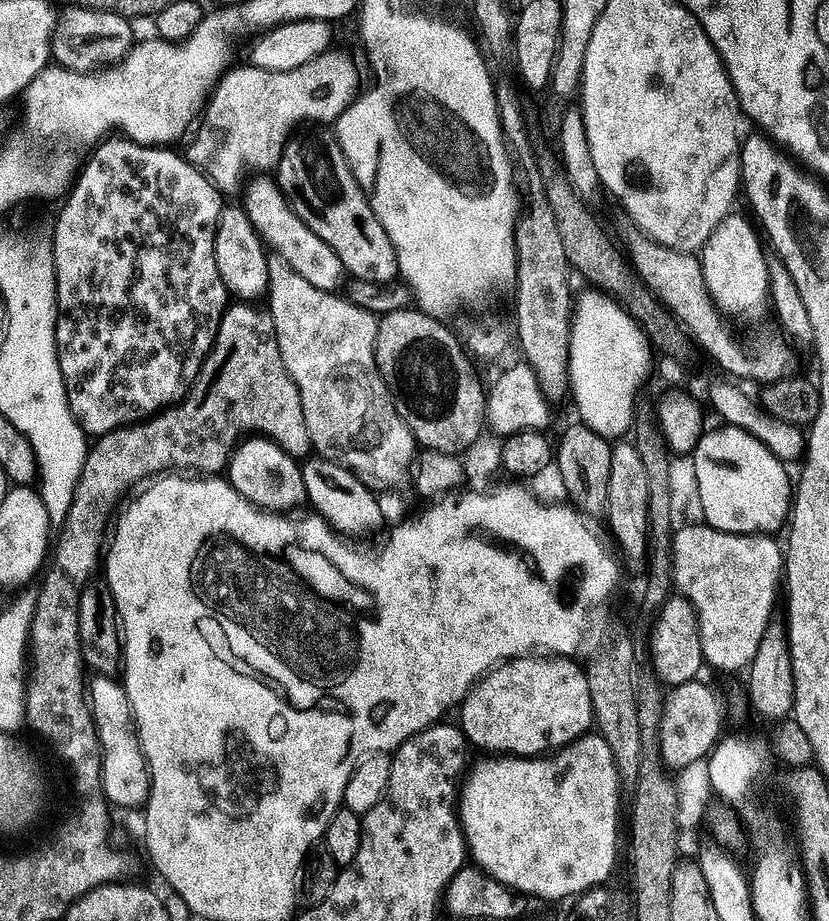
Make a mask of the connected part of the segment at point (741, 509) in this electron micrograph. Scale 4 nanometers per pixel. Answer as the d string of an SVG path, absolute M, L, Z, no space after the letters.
M720 427L717 432L705 431L694 453L703 523L735 536L776 534L785 527L794 503L794 480L788 477L789 469L758 438L742 429Z

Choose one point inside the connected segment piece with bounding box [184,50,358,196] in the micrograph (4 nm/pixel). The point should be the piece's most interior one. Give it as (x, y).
(251, 114)

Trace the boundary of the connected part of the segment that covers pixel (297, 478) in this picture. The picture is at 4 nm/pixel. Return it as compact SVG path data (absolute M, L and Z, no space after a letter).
M245 439L232 453L232 461L226 469L226 479L234 490L238 490L238 494L242 494L242 498L266 512L292 514L297 511L295 508L299 504L308 504L303 467L273 440Z

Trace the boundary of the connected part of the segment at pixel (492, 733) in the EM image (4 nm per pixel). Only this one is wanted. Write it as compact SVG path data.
M540 654L530 656L521 656L519 660L510 660L500 665L499 668L493 668L475 688L469 692L463 704L458 709L458 727L461 732L468 738L468 743L473 749L481 748L481 753L495 754L496 756L544 756L553 750L565 748L567 744L572 744L581 736L587 736L593 731L594 719L591 702L590 686L588 685L588 676L583 667L576 665L577 661L572 658L545 658Z

